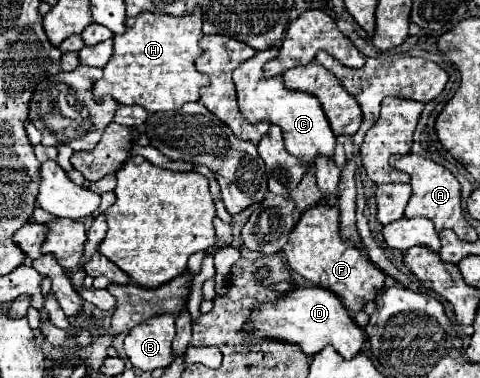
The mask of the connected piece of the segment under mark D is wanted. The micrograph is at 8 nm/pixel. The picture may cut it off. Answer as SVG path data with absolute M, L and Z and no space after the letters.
M317 286L307 288L295 288L283 296L279 296L273 304L259 306L251 312L249 320L245 322L243 330L247 334L253 334L255 338L267 338L267 340L279 340L287 344L297 344L307 356L313 356L321 352L327 344L333 346L343 358L353 358L363 348L363 328L359 328L343 308L341 300Z

